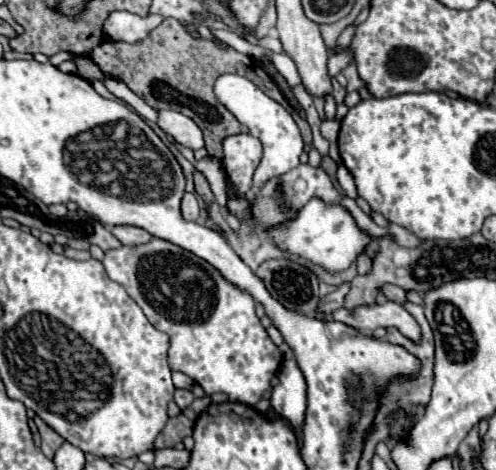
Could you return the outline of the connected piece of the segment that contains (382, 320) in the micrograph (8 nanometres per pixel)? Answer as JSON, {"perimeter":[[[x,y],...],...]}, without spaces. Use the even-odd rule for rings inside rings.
{"perimeter":[[[387,301],[383,305],[361,305],[359,309],[337,309],[333,311],[333,319],[347,323],[363,333],[371,333],[377,327],[397,327],[409,339],[419,341],[417,321],[395,301]]]}

